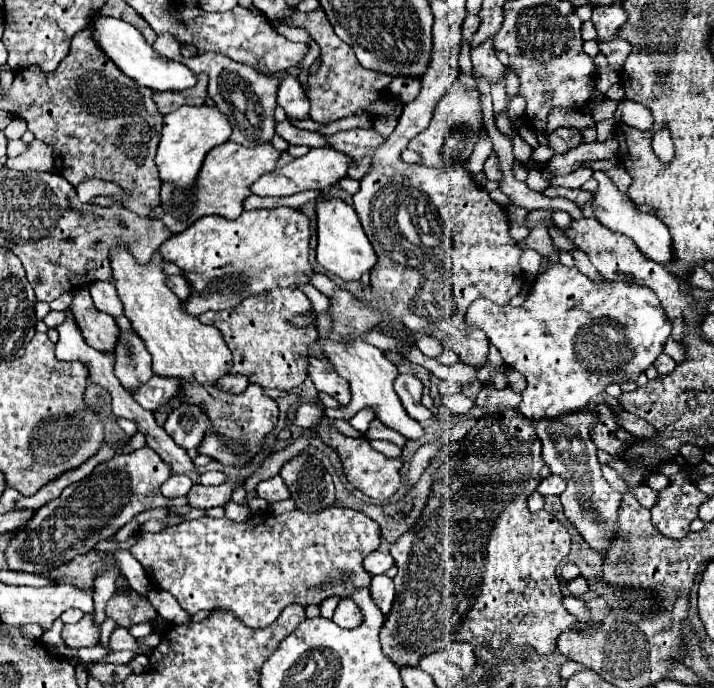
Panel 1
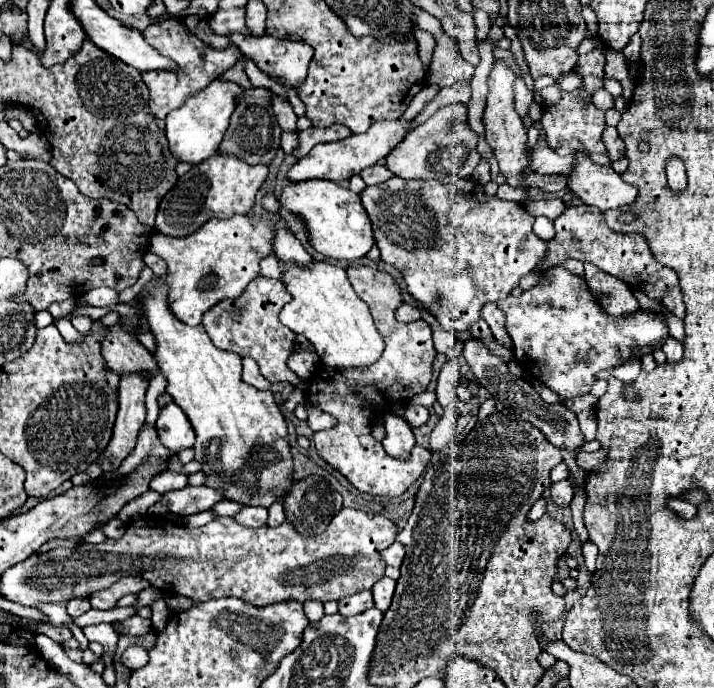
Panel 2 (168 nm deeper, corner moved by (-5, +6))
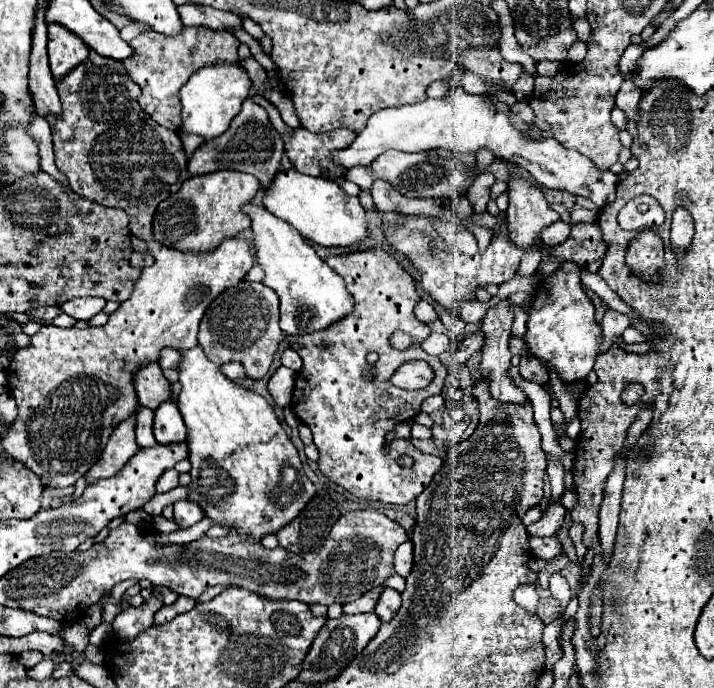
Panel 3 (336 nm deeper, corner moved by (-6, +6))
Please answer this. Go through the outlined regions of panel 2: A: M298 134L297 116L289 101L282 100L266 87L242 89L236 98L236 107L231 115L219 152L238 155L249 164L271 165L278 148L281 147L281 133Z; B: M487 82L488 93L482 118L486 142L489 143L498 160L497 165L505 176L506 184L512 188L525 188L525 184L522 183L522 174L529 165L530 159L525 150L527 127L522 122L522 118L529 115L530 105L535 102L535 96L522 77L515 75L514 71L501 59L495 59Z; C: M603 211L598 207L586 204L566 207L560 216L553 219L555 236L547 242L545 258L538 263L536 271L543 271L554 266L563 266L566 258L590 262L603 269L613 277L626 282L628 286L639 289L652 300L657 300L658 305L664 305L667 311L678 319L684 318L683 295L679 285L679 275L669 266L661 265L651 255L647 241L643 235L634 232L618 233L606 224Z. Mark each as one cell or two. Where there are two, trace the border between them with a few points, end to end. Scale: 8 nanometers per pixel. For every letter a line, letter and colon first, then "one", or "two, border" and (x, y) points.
A: two, border (273, 94), (271, 96), (272, 112), (277, 124), (283, 131)
B: two, border (517, 76), (513, 82), (513, 104), (521, 118)
C: one

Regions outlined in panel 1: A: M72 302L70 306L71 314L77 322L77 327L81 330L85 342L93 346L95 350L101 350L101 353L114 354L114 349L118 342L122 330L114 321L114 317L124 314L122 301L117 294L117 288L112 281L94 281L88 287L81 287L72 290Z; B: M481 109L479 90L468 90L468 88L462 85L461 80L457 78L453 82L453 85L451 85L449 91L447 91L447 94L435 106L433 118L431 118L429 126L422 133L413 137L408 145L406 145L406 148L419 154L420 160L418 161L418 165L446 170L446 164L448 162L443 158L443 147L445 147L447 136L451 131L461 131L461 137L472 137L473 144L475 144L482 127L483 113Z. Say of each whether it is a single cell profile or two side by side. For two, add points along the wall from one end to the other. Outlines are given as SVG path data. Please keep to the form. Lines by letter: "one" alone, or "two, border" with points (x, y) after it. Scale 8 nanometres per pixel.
A: two, border (88, 287), (87, 290), (93, 305), (113, 318)
B: one

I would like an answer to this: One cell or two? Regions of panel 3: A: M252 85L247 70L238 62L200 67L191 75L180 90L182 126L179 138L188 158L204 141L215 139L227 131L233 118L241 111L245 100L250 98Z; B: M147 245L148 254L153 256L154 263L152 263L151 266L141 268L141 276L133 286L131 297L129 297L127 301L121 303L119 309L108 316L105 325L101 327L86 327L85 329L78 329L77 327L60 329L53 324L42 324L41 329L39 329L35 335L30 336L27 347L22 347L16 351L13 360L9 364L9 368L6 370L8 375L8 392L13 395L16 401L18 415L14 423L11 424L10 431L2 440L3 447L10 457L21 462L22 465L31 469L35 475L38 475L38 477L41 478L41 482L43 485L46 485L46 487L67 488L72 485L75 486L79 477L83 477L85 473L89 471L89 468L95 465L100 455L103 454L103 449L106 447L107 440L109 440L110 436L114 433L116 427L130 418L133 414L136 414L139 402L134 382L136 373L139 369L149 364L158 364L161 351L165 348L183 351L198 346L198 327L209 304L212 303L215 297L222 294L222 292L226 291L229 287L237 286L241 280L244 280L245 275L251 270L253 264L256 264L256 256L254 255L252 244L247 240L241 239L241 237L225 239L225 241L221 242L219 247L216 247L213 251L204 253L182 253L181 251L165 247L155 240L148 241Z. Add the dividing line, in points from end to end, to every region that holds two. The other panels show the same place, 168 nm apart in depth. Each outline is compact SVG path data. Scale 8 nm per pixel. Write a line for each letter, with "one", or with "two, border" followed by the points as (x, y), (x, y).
A: two, border (180, 132), (199, 134), (205, 140)
B: one

